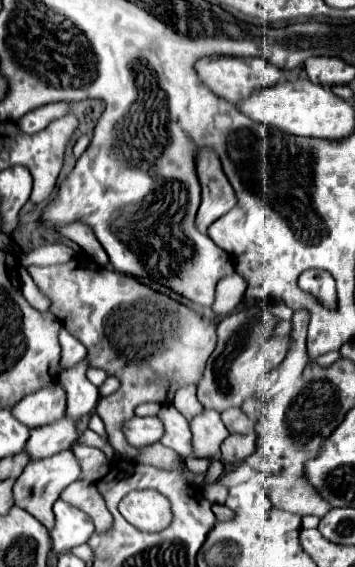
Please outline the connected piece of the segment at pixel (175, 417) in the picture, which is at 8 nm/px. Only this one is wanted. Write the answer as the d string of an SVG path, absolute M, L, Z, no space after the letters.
M172 404L162 406L158 412L158 418L164 426L164 434L162 434L160 442L164 446L170 446L172 450L176 450L184 458L192 456L192 448L190 448L192 434L190 434L188 420Z

